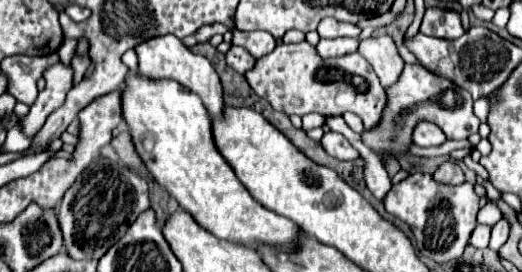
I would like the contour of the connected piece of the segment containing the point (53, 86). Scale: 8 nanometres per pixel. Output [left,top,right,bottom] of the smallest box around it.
[22,62,74,136]

